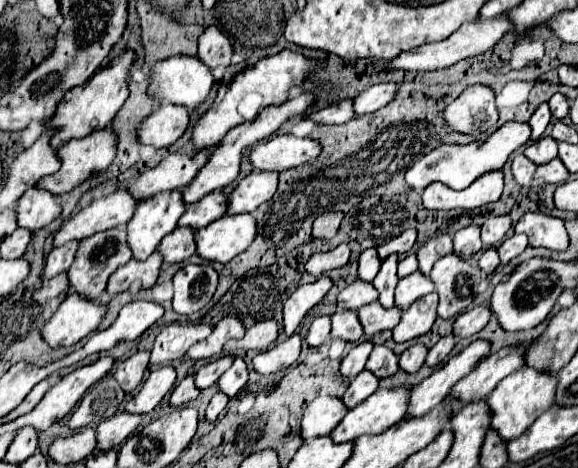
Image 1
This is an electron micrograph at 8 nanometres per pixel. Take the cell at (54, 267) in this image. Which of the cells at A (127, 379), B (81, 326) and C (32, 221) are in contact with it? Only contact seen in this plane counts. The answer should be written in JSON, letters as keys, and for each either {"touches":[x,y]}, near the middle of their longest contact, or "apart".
{"A":"apart","B":"apart","C":"apart"}

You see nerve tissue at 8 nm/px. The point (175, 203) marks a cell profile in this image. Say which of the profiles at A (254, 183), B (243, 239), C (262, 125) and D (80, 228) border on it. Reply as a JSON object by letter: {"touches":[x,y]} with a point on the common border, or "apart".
{"A":"apart","B":"apart","C":{"touches":[182,199]},"D":{"touches":[132,216]}}

